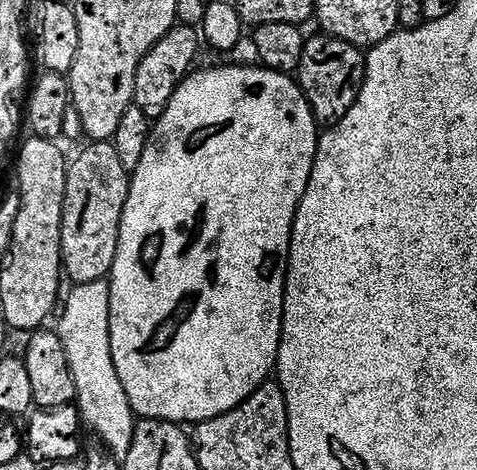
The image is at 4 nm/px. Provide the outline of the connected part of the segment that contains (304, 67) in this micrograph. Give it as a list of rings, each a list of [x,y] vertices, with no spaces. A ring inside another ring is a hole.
[[[321,37],[305,40],[300,76],[300,87],[310,104],[314,118],[319,124],[339,122],[340,116],[349,111],[358,98],[360,84],[364,79],[364,55],[352,42]]]

